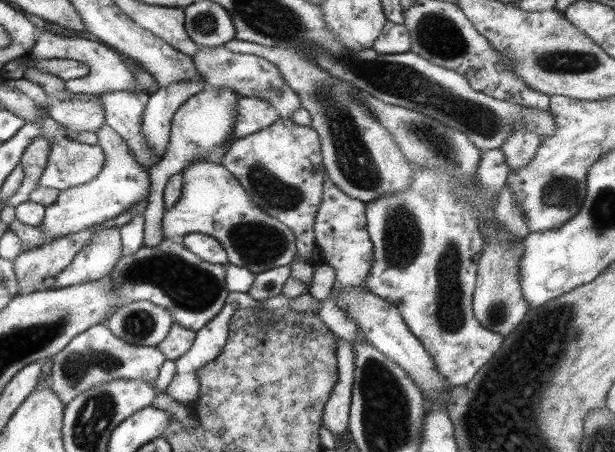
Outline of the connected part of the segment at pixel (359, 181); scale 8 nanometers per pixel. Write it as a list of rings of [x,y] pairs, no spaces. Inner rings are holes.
[[[235,38],[228,40],[223,47],[233,53],[257,55],[277,67],[285,84],[297,94],[301,108],[309,112],[310,127],[318,134],[321,162],[327,178],[348,198],[366,204],[379,196],[405,189],[413,179],[413,168],[391,139],[391,133],[381,127],[363,103],[349,95],[359,92],[359,89],[329,75],[293,48],[266,47]]]

